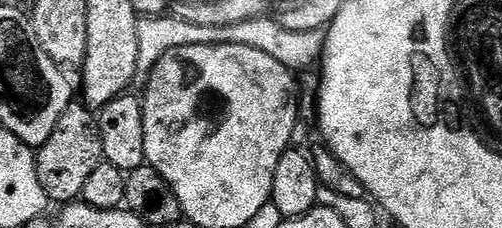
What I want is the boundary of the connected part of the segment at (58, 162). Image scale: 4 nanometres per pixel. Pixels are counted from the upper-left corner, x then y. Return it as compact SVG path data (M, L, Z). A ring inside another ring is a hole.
M73 103L61 115L53 135L47 142L38 146L35 166L41 179L41 187L46 191L51 203L75 203L83 196L83 188L89 175L104 164L103 144L99 134L99 126L92 110L83 103Z

